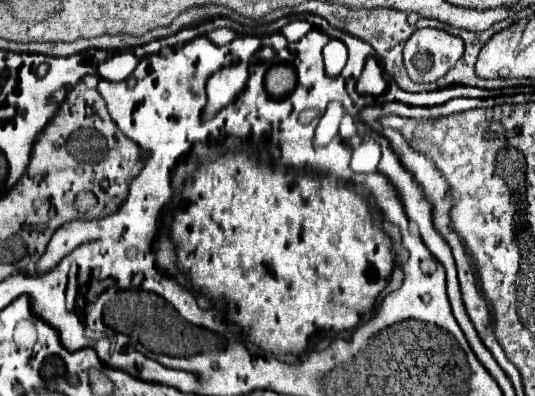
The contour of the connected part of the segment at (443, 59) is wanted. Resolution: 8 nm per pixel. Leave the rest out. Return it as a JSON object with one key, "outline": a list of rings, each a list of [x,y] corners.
{"outline":[[[416,29],[404,47],[404,65],[412,81],[432,83],[462,57],[464,43],[442,29]]]}

